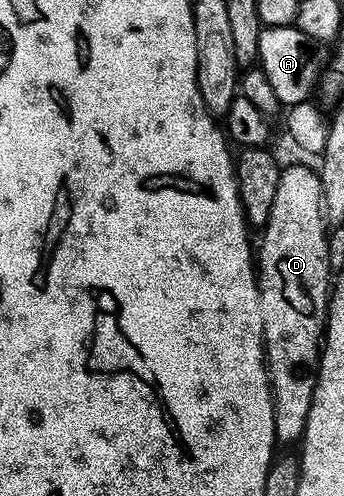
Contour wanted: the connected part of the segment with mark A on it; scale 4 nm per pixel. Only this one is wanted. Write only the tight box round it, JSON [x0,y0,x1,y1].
[258,25,326,105]

